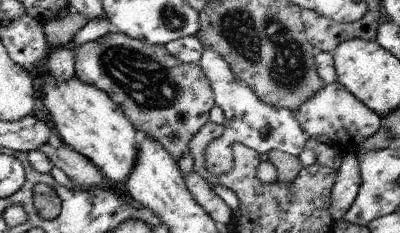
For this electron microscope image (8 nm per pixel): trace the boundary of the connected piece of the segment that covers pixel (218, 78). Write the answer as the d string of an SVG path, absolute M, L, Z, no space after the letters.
M205 49L199 64L204 68L205 75L211 82L211 87L214 88L217 106L224 111L223 124L226 134L222 137L229 145L232 143L244 144L248 148L255 149L259 154L277 150L298 156L306 150L305 144L310 137L302 130L291 110L275 107L260 100L246 83L238 80L228 63L218 53Z

